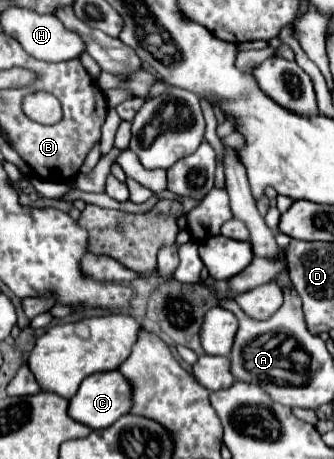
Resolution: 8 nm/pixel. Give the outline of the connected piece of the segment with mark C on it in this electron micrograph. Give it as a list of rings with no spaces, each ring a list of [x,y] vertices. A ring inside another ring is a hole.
[[[109,371],[109,373],[95,373],[81,383],[77,395],[69,401],[69,415],[91,429],[103,429],[113,425],[121,415],[125,415],[129,407],[131,407],[129,383],[123,379],[119,371]]]

